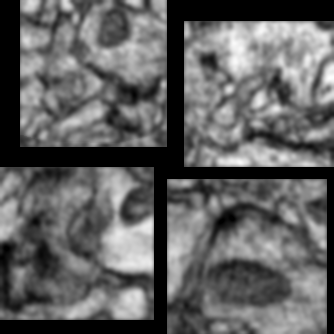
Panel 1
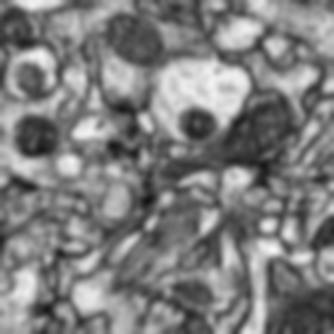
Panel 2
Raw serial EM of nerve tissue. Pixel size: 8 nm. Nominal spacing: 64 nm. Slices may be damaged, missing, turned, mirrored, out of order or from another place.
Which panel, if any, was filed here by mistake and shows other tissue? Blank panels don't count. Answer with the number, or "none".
none

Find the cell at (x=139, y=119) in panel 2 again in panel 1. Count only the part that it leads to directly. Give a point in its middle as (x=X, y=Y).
(x=212, y=204)

